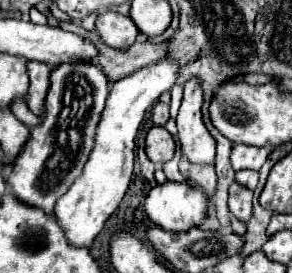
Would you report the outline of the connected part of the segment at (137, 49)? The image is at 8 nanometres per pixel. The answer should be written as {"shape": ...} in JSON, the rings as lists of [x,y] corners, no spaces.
{"shape":[[[76,26],[76,32],[84,38],[92,38],[98,44],[98,50],[100,50],[98,66],[102,66],[102,72],[106,74],[106,78],[110,78],[110,82],[116,82],[140,70],[142,66],[150,66],[162,60],[166,54],[166,44],[150,44],[150,42],[138,44],[136,42],[134,46],[130,46],[130,50],[114,50],[106,46],[100,38],[96,38],[94,32],[88,32],[80,26]]]}

